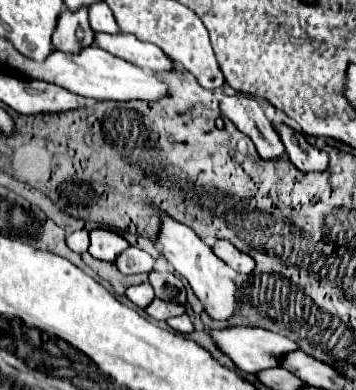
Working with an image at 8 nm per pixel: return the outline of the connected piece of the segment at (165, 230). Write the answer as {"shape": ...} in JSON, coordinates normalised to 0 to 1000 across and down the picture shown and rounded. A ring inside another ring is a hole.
{"shape":[[[449,544],[455,559],[455,590],[438,610],[438,626],[455,636],[455,651],[466,656],[466,667],[489,682],[489,692],[500,703],[511,703],[534,738],[545,744],[551,764],[567,774],[573,800],[596,815],[596,821],[646,821],[652,810],[669,805],[674,779],[663,769],[663,723],[657,723],[657,703],[646,703],[635,672],[624,672],[590,631],[579,631],[539,585],[483,564],[478,554],[466,554],[461,544]]]}

